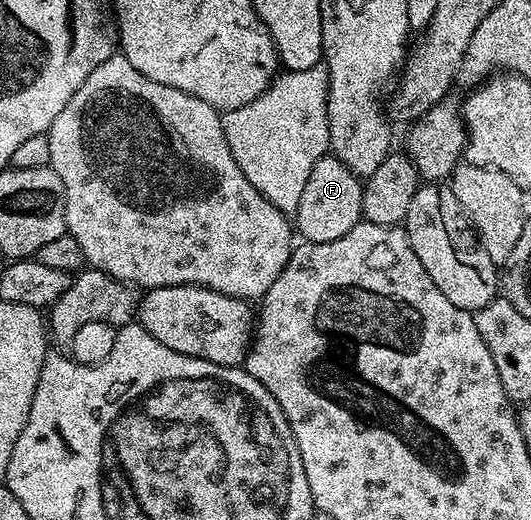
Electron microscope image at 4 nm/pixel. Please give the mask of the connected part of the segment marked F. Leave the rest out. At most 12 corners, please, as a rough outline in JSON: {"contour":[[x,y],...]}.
{"contour":[[332,153],[315,161],[295,212],[307,243],[362,222],[362,180]]}

